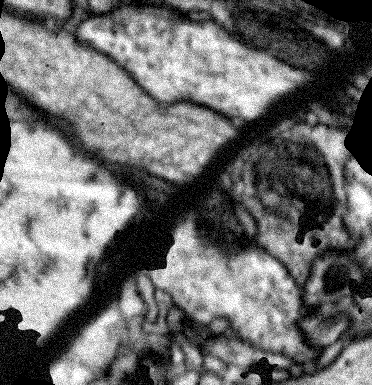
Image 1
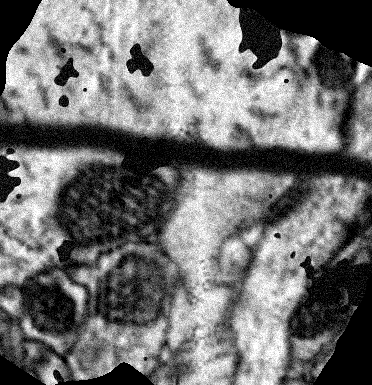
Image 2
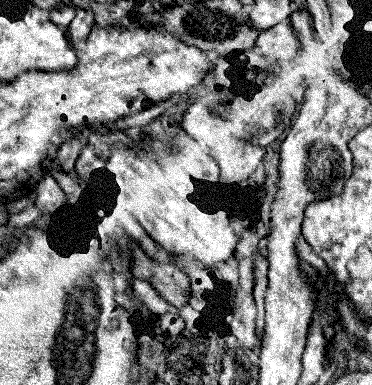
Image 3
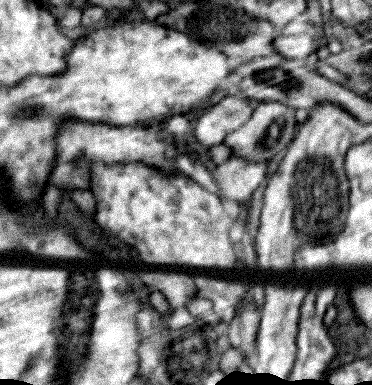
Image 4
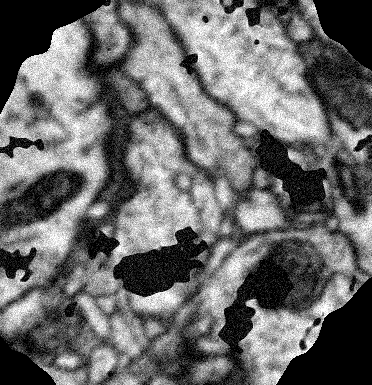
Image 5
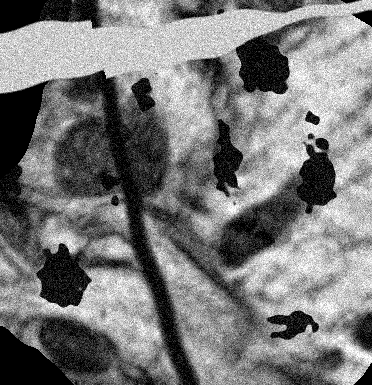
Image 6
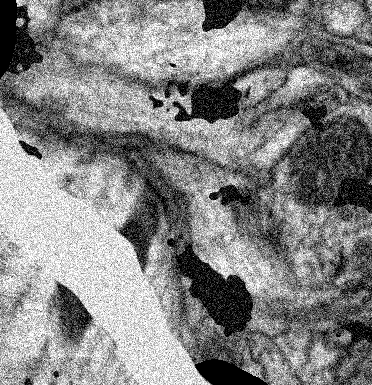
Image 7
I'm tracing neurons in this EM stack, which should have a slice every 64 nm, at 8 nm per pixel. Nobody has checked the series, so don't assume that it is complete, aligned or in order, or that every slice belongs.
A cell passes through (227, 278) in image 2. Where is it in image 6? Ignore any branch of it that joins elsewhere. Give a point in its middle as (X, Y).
(109, 246)

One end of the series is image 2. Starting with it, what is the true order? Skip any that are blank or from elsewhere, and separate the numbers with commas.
2, 6, 1, 7, 5, 4, 3

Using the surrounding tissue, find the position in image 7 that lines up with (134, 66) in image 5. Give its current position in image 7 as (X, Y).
(80, 122)

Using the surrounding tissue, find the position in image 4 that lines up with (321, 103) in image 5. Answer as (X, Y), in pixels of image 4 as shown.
(219, 44)

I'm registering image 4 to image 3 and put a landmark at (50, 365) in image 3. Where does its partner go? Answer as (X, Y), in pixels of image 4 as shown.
(44, 359)

